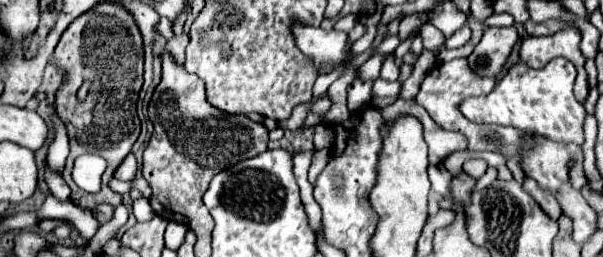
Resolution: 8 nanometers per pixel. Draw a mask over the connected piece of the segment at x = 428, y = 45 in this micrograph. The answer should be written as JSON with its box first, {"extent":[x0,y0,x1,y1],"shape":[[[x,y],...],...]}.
{"extent":[421,23,445,55],"shape":[[[425,23],[421,27],[421,37],[423,37],[423,49],[425,51],[431,51],[435,55],[439,53],[441,45],[445,43],[445,35],[437,27],[433,27],[431,23]]]}

